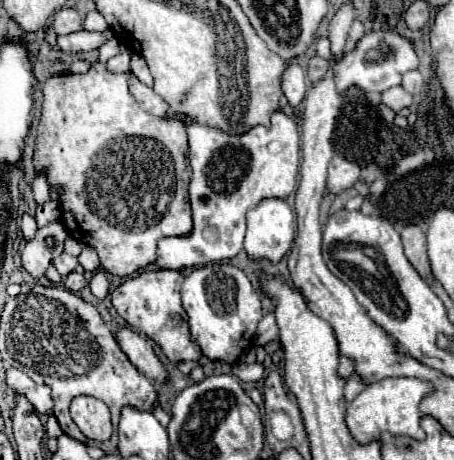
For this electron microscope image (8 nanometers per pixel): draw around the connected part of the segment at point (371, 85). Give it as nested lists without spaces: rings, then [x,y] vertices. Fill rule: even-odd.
[[[368,31],[358,41],[356,51],[346,53],[342,57],[342,61],[332,65],[332,73],[334,73],[334,83],[336,83],[338,93],[346,91],[352,85],[358,85],[366,93],[370,93],[370,91],[382,93],[390,87],[400,85],[402,75],[416,67],[418,67],[418,57],[408,39],[404,39],[402,35],[392,33],[392,31]]]

